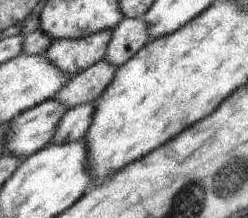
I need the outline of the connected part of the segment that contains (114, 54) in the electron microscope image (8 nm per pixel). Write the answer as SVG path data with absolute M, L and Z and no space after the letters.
M123 18L113 30L111 42L105 53L105 61L113 67L127 63L134 53L150 42L149 25L144 18Z

